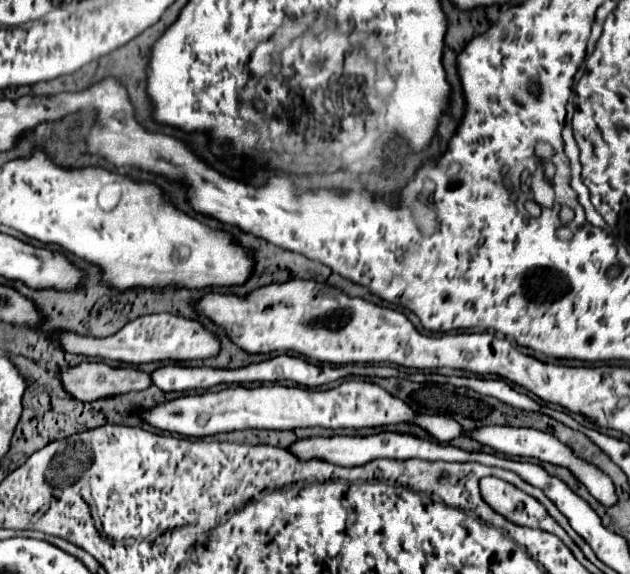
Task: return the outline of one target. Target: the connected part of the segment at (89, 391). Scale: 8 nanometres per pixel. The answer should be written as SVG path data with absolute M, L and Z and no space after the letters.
M82 362L72 368L58 370L64 392L80 402L94 402L132 390L146 390L152 386L150 374L136 368L112 368L104 362Z

